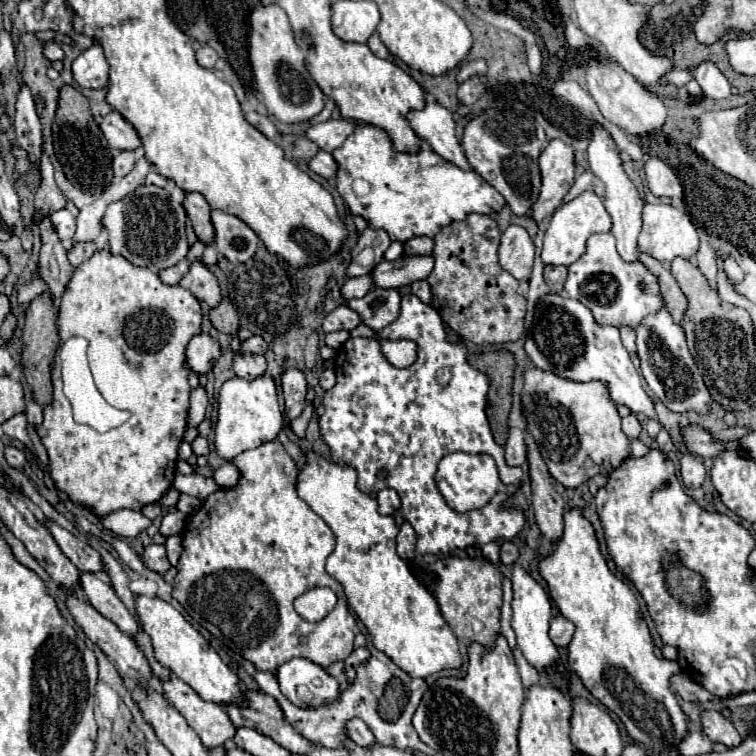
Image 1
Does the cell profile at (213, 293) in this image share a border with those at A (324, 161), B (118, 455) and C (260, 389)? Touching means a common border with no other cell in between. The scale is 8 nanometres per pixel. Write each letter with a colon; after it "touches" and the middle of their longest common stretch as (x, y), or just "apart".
A: apart
B: touches (189, 292)
C: apart

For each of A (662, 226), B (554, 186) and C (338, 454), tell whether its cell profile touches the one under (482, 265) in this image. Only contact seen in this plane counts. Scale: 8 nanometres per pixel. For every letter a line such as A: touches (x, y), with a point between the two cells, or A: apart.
A: apart
B: apart
C: touches (437, 313)

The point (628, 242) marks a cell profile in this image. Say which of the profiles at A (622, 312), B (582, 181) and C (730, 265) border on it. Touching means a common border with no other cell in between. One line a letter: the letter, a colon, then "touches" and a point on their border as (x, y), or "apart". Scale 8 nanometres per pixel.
A: touches (618, 252)
B: touches (601, 180)
C: apart

